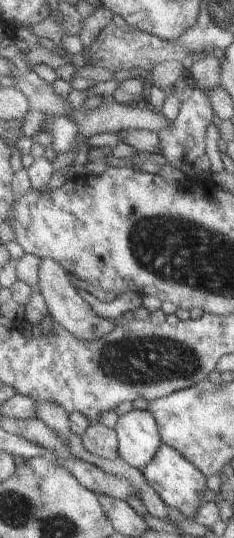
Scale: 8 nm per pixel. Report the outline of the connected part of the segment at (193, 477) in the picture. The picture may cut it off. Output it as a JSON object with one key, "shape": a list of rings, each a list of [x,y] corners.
{"shape":[[[165,444],[157,453],[156,458],[153,459],[147,467],[145,467],[144,474],[147,476],[148,482],[159,492],[162,500],[171,507],[177,508],[183,512],[184,519],[196,519],[200,507],[205,502],[205,491],[209,489],[207,481],[209,476],[201,471],[197,464],[194,464],[190,459],[185,457],[177,448],[172,445]]]}

